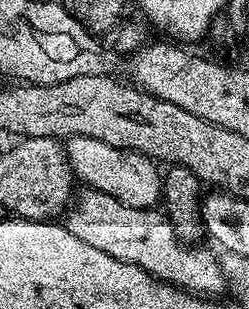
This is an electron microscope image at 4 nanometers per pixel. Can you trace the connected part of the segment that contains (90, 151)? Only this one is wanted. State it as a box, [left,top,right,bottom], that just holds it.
[64,136,163,209]

